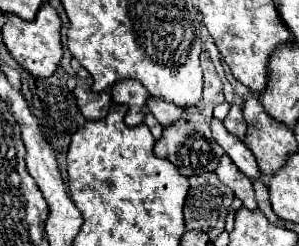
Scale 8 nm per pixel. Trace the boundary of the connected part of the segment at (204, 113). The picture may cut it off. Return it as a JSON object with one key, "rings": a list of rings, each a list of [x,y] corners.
{"rings":[[[207,51],[201,53],[201,67],[203,67],[203,101],[197,107],[183,111],[179,121],[175,125],[165,127],[163,137],[155,143],[155,155],[163,157],[163,159],[169,159],[179,169],[179,173],[185,175],[185,177],[215,171],[217,165],[219,165],[221,155],[225,153],[221,149],[221,145],[217,145],[211,139],[211,129],[209,129],[209,121],[213,117],[213,107],[223,103],[225,97],[223,97],[223,83],[221,83],[215,67],[213,67]]]}

